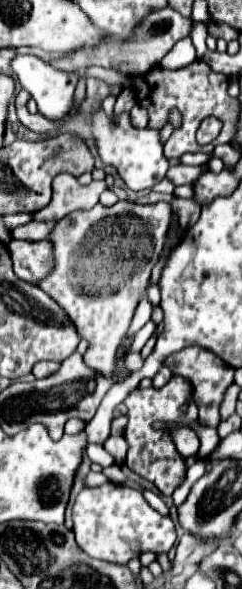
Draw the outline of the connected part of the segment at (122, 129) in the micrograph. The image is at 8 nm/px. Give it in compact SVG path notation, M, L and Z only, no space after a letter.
M100 109L94 113L94 137L98 145L98 155L102 163L112 165L118 175L124 179L128 189L132 191L142 191L142 189L152 189L158 181L166 177L168 171L168 159L162 153L162 141L160 141L160 131L154 129L139 129L130 125L130 117L124 113L116 119L116 127L110 127L110 119L106 113Z

